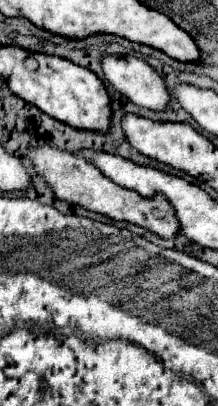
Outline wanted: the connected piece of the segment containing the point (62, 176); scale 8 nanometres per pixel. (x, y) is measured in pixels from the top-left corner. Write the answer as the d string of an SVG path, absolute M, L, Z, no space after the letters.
M48 144L34 148L32 152L28 152L28 156L32 156L32 162L34 162L38 174L52 186L52 190L56 192L58 198L68 200L72 204L80 204L80 206L88 208L90 212L104 214L110 220L132 222L136 226L150 230L152 234L156 234L164 240L176 238L180 234L180 224L176 220L174 208L168 204L168 200L164 200L164 196L144 198L138 192L132 192L128 188L120 188L112 180L108 180L94 164L88 164L88 160L78 158L78 156L64 152L64 150L52 148Z

